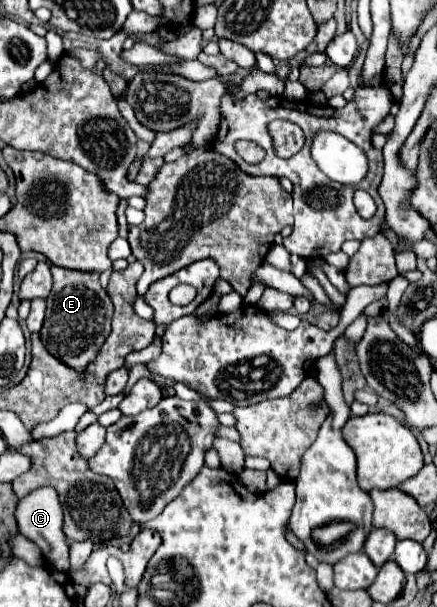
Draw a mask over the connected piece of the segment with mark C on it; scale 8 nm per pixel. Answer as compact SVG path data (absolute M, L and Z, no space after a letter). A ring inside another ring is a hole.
M38 488L34 492L30 492L26 498L22 498L18 502L18 508L16 508L16 520L18 520L18 526L20 526L20 532L32 540L42 552L44 552L44 558L48 560L48 564L52 568L56 568L58 572L66 572L68 570L68 540L66 536L62 534L62 508L60 508L60 502L58 502L58 494L54 488Z

